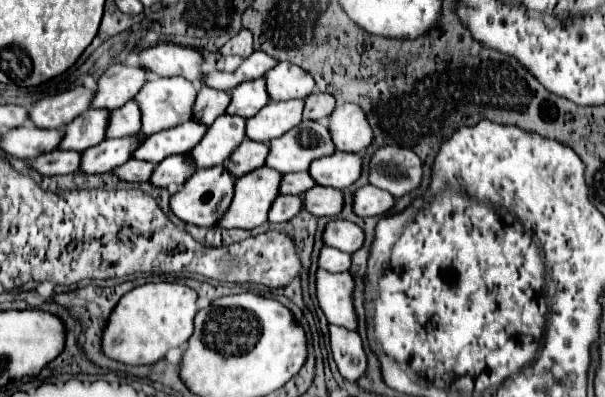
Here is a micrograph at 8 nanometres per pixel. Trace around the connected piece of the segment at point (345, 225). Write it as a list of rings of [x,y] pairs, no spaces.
[[[330,220],[324,228],[322,240],[326,246],[332,246],[340,252],[348,252],[352,254],[354,250],[358,250],[364,242],[364,232],[348,220]]]

